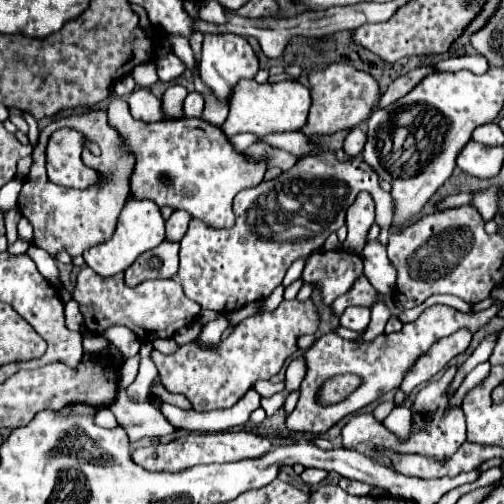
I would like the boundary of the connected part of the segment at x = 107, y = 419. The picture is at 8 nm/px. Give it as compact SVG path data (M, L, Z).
M108 408L98 411L94 416L94 422L96 425L106 429L111 429L117 426L116 418Z

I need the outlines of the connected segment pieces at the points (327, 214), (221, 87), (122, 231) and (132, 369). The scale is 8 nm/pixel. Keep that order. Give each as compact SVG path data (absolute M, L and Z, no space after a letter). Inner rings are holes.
M318 153L298 159L298 163L284 171L280 177L272 181L262 181L256 187L244 189L236 195L236 223L230 229L214 229L198 219L192 219L186 235L180 241L180 269L178 281L184 289L188 299L202 305L202 309L212 311L236 311L252 301L266 299L284 279L288 267L304 255L310 255L314 249L322 247L326 237L342 227L348 207L354 203L360 191L368 191L374 201L378 203L378 221L392 221L392 195L386 193L380 183L378 175L368 167L360 157L338 161L334 153ZM292 191L292 217L280 205L280 195L290 195Z
M206 35L204 37L202 57L200 57L200 77L222 101L228 103L228 93L236 81L244 77L252 77L256 75L256 71L258 71L256 53L244 37L238 37L238 35Z
M128 199L128 203L124 205L122 209L122 215L118 219L118 225L116 225L116 231L112 235L112 239L96 245L96 247L90 247L88 251L82 253L86 265L90 265L98 275L104 275L104 277L110 277L110 275L116 275L116 273L122 273L124 269L128 269L136 257L156 245L160 245L166 237L164 233L164 217L160 213L160 207L152 201L146 201L146 199Z
M139 354L130 359L127 359L124 362L119 370L119 389L126 389L130 384L133 383L138 373L139 363Z

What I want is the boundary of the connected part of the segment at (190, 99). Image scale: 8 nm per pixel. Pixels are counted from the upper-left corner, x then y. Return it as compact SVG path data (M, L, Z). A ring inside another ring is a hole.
M188 93L184 101L184 113L186 117L200 117L202 115L202 95Z

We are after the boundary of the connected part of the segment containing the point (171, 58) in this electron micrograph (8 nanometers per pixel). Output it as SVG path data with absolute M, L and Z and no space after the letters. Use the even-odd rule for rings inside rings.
M170 53L170 55L162 57L162 59L156 59L156 69L158 69L160 81L172 81L178 75L182 75L186 67L174 53Z

